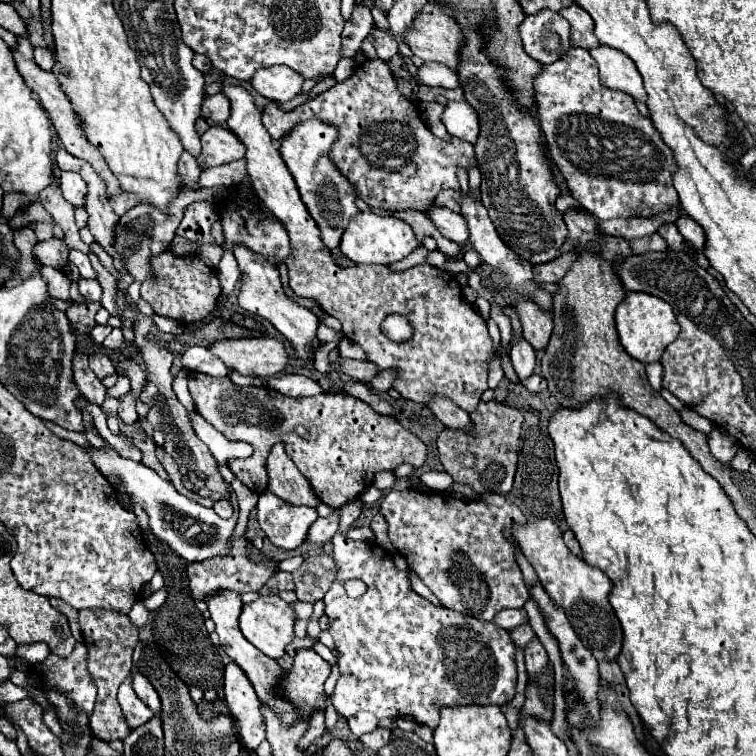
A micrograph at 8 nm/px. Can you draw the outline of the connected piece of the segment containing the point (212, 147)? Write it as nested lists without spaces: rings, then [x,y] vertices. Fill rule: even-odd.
[[[214,125],[200,139],[202,149],[196,159],[200,167],[218,167],[244,157],[244,143],[230,129]]]

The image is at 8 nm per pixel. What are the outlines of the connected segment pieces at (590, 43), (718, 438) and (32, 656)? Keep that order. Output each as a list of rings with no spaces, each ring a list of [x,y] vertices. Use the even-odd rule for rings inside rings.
[[[570,5],[564,11],[560,11],[560,15],[564,19],[568,19],[568,23],[572,25],[570,41],[572,41],[574,47],[582,47],[582,49],[600,47],[600,43],[594,35],[594,21],[580,5]]]
[[[714,429],[710,435],[708,435],[708,445],[710,445],[710,453],[722,463],[722,465],[730,465],[736,451],[738,451],[738,445],[728,437],[724,435],[720,429]]]
[[[34,643],[34,645],[18,645],[16,647],[16,657],[28,661],[28,663],[38,663],[48,657],[48,645],[44,643]]]

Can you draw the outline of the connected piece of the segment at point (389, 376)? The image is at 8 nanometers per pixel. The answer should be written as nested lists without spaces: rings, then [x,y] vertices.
[[[388,369],[388,371],[382,371],[382,373],[378,373],[378,377],[374,377],[372,381],[370,381],[370,387],[376,391],[376,393],[388,393],[390,389],[392,389],[392,385],[394,385],[394,379],[396,377],[396,369]]]

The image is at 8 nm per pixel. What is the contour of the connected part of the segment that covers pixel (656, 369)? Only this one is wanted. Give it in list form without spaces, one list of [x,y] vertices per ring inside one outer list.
[[[652,363],[646,367],[646,375],[648,375],[648,381],[650,385],[656,389],[656,391],[662,391],[662,377],[664,377],[664,367],[662,363]]]

